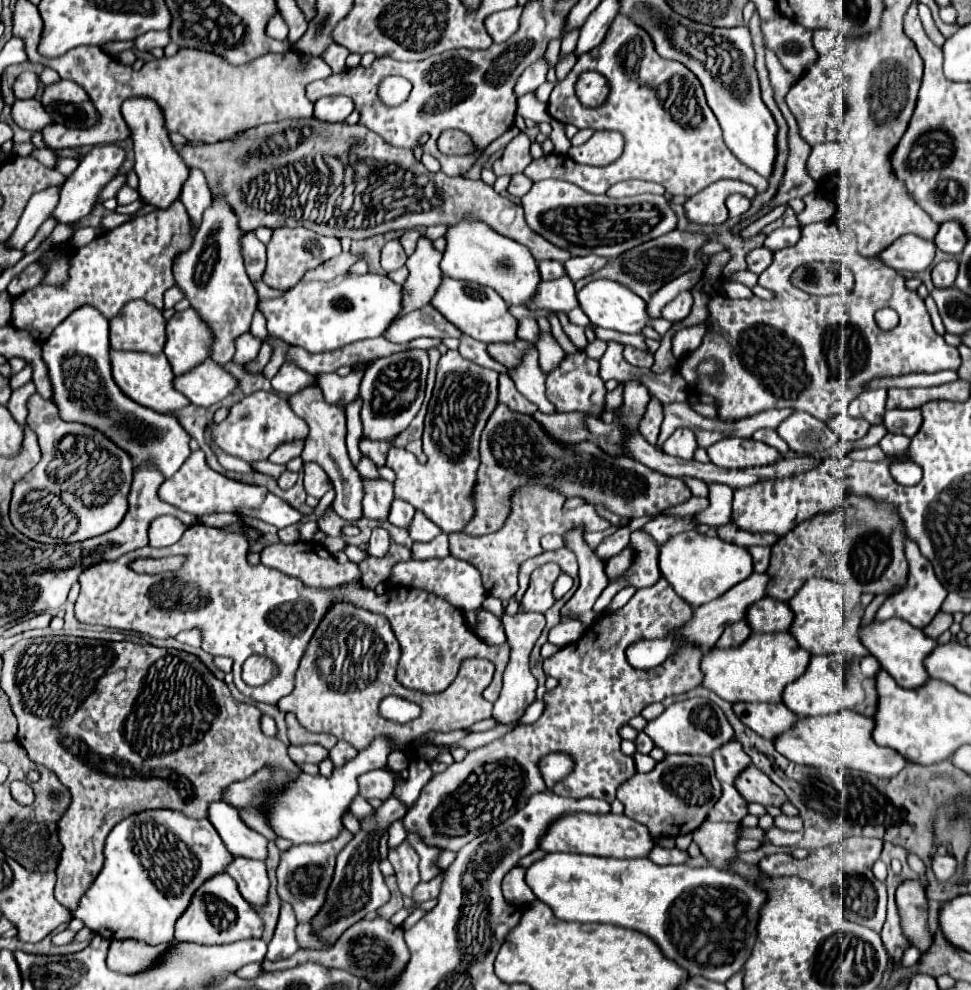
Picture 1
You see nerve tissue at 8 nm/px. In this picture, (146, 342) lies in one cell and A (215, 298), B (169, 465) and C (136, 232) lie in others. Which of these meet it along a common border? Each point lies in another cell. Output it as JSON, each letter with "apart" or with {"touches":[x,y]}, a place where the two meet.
{"A":"apart","B":{"touches":[109,335]},"C":{"touches":[136,299]}}

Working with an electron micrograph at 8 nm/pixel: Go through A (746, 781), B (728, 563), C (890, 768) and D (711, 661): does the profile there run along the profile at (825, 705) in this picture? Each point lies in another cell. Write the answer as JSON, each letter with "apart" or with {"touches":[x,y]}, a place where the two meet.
{"A":"apart","B":"apart","C":{"touches":[828,714]},"D":{"touches":[795,679]}}

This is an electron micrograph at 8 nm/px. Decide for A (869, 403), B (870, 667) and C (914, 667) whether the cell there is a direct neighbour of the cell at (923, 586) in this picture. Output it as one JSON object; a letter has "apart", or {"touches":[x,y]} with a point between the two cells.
{"A":"apart","B":"apart","C":{"touches":[900,619]}}

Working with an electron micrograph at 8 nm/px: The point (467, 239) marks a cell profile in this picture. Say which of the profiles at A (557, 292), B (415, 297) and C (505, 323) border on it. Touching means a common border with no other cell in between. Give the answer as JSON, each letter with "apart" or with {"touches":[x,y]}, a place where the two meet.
{"A":{"touches":[535,295]},"B":{"touches":[439,265]},"C":{"touches":[480,285]}}

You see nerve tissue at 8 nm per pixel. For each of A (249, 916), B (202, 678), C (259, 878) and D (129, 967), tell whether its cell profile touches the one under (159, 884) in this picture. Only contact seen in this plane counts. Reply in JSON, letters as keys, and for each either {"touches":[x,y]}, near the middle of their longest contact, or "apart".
{"A":{"touches":[191,901]},"B":{"touches":[116,825]},"C":{"touches":[229,863]},"D":{"touches":[138,939]}}

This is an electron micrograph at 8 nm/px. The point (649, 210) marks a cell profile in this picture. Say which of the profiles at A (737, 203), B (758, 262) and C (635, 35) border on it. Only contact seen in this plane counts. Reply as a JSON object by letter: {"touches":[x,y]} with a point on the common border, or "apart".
{"A":"apart","B":"apart","C":{"touches":[570,183]}}

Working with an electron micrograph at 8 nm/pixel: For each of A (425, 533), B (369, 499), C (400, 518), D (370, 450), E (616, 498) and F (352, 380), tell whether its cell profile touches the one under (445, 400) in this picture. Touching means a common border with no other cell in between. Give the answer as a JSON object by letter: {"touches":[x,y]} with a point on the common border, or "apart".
{"A":{"touches":[430,519]},"B":{"touches":[393,491]},"C":{"touches":[406,501]},"D":{"touches":[386,454]},"E":{"touches":[478,467]},"F":"apart"}

